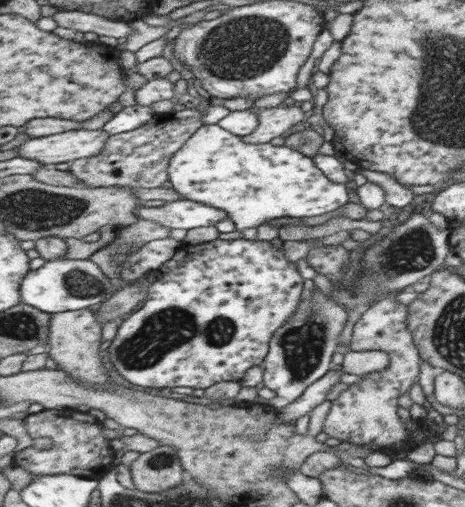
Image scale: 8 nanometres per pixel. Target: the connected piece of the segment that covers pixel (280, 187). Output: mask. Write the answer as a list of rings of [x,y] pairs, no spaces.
[[[217,123],[201,125],[194,131],[170,156],[166,171],[168,171],[167,180],[180,197],[226,211],[228,218],[234,223],[233,232],[240,232],[248,227],[256,228],[268,219],[302,218],[328,213],[348,201],[345,185],[328,181],[325,174],[314,165],[312,157],[306,157],[305,154],[298,153],[298,150],[290,149],[289,146],[243,142],[239,136],[228,133]]]

